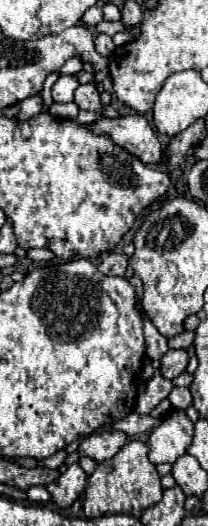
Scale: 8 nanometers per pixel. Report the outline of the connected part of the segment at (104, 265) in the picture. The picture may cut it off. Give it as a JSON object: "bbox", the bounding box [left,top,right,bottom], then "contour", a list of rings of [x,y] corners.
{"bbox":[99,253,127,275],"contour":[[[103,253],[99,271],[105,275],[125,275],[127,271],[127,255],[123,253]]]}

